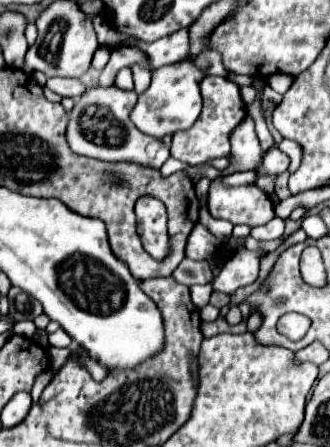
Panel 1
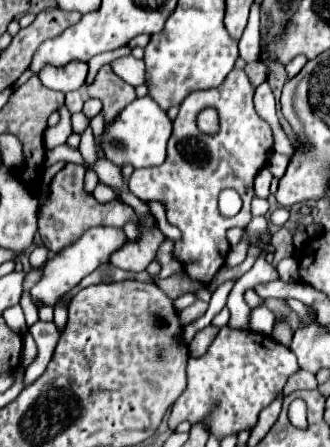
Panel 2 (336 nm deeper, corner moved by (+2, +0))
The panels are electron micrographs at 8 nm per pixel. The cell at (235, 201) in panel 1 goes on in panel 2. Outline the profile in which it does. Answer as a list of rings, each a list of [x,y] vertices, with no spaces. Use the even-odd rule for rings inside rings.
[[[232,70],[218,88],[188,94],[174,120],[166,162],[162,166],[134,170],[128,180],[128,188],[140,200],[158,200],[164,204],[168,222],[182,230],[182,240],[176,242],[174,256],[184,264],[184,270],[202,284],[208,284],[226,260],[230,250],[226,230],[234,226],[246,228],[250,224],[254,176],[272,152],[272,130],[256,114],[252,96],[254,86],[244,70]],[[206,106],[214,106],[220,114],[220,132],[216,136],[206,136],[196,128],[196,114]],[[224,188],[234,188],[242,196],[244,206],[234,218],[224,218],[218,212],[218,194]]]

